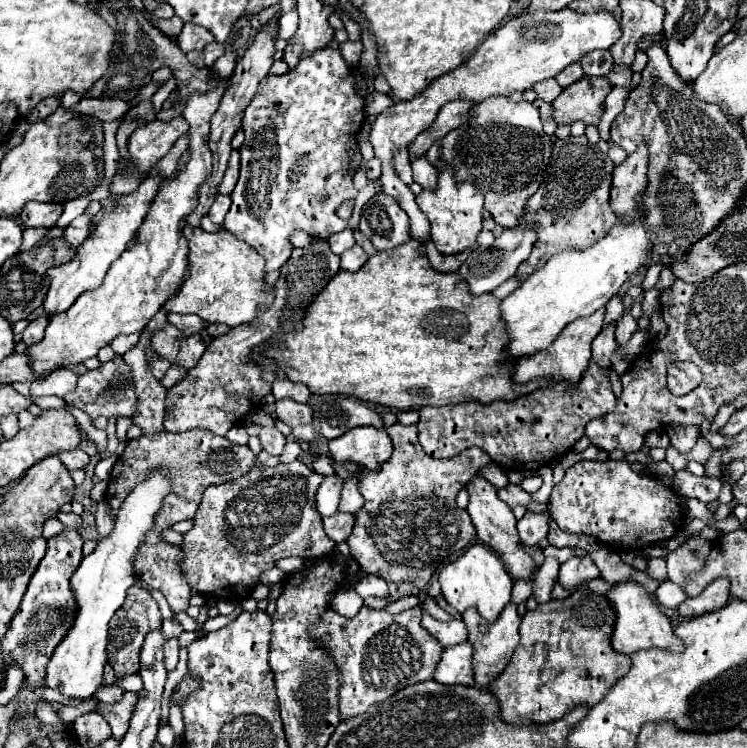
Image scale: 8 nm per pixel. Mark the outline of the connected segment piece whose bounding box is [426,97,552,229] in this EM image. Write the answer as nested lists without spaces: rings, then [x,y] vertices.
[[[490,97],[478,105],[474,105],[468,123],[464,123],[458,129],[452,129],[446,137],[440,141],[434,141],[434,145],[428,149],[426,159],[436,167],[454,167],[454,179],[458,183],[472,183],[482,195],[484,195],[484,209],[492,215],[492,219],[502,225],[504,229],[514,227],[518,223],[518,217],[524,215],[524,205],[528,197],[538,189],[544,169],[552,155],[552,141],[542,131],[538,109],[528,101],[510,101],[508,97]]]

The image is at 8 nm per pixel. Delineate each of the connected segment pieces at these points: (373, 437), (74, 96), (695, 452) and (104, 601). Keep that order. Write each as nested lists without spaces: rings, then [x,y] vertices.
[[[384,409],[380,413],[386,421],[386,429],[358,427],[342,437],[330,441],[330,455],[336,463],[356,463],[364,469],[378,471],[380,465],[392,455],[392,441],[388,437],[388,427],[396,423],[396,413]]]
[[[66,91],[64,95],[62,95],[62,107],[66,109],[66,111],[70,111],[76,103],[80,103],[82,99],[84,99],[84,95],[86,95],[86,91],[82,91],[82,93],[74,93],[74,91]]]
[[[698,439],[698,441],[696,441],[696,445],[694,445],[694,449],[692,449],[690,453],[686,453],[686,457],[688,457],[690,461],[704,463],[704,461],[710,457],[710,453],[712,453],[710,443],[708,443],[706,439]]]
[[[152,469],[148,479],[134,487],[134,491],[124,499],[114,529],[110,537],[98,539],[98,549],[84,557],[76,573],[72,575],[72,591],[78,601],[78,615],[74,617],[70,633],[56,647],[48,669],[46,669],[46,685],[50,689],[60,691],[70,699],[90,699],[96,689],[102,685],[106,657],[106,641],[108,641],[108,621],[122,607],[126,599],[128,587],[136,581],[132,577],[132,559],[138,553],[138,545],[144,535],[154,525],[154,515],[162,505],[162,499],[170,491],[170,477],[160,469]]]

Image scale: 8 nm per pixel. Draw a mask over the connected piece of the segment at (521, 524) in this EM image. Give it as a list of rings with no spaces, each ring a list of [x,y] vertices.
[[[526,513],[520,521],[518,521],[518,535],[522,545],[528,547],[536,547],[546,535],[548,535],[548,513]]]

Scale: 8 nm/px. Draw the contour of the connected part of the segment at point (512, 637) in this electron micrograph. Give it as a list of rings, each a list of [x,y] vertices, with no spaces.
[[[508,603],[504,607],[504,611],[500,613],[498,621],[494,621],[494,623],[488,623],[486,619],[482,619],[474,607],[468,609],[462,615],[462,621],[468,627],[468,641],[474,645],[474,681],[480,687],[488,687],[502,673],[502,669],[508,665],[514,649],[518,647],[518,641],[520,641],[520,635],[518,635],[520,617],[516,613],[516,605]]]

